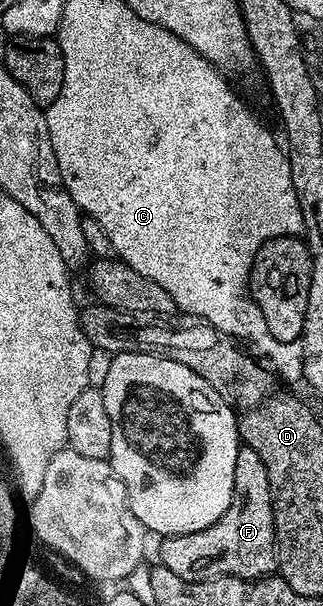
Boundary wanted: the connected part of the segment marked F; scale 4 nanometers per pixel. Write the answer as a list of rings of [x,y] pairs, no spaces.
[[[240,445],[237,456],[237,472],[233,484],[233,496],[229,508],[225,508],[225,516],[217,520],[209,528],[192,534],[173,534],[162,539],[159,546],[158,561],[169,572],[181,576],[186,582],[202,582],[205,578],[220,578],[228,574],[234,578],[266,578],[274,575],[277,570],[277,547],[275,544],[275,517],[271,503],[269,488],[269,472],[265,472],[265,464],[257,451],[247,445]]]

